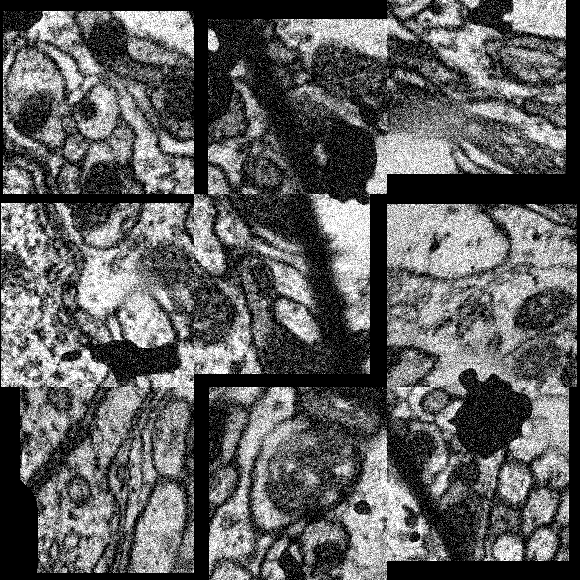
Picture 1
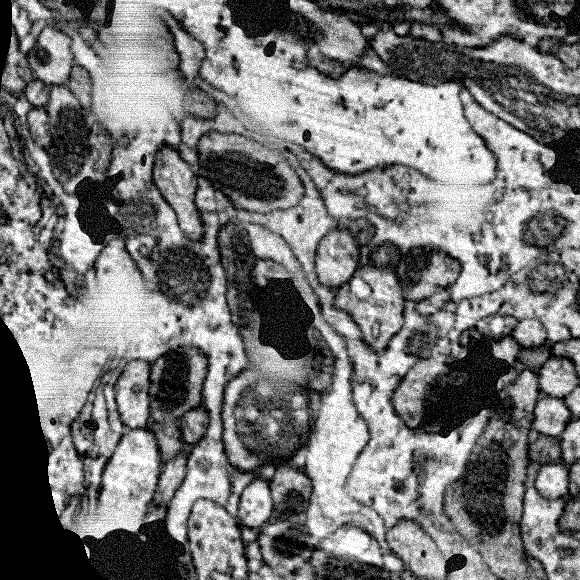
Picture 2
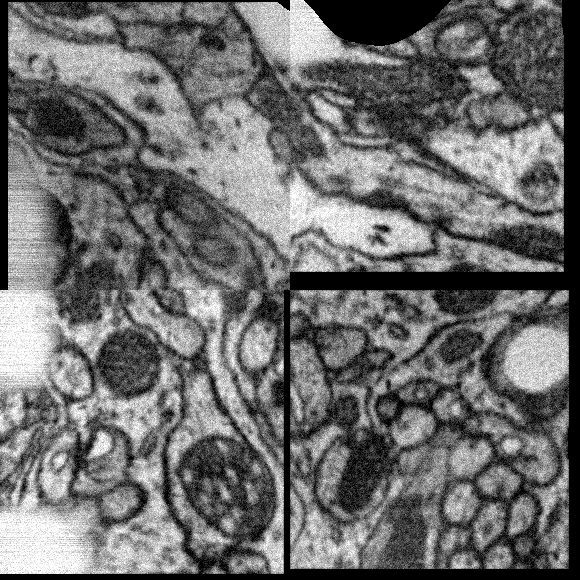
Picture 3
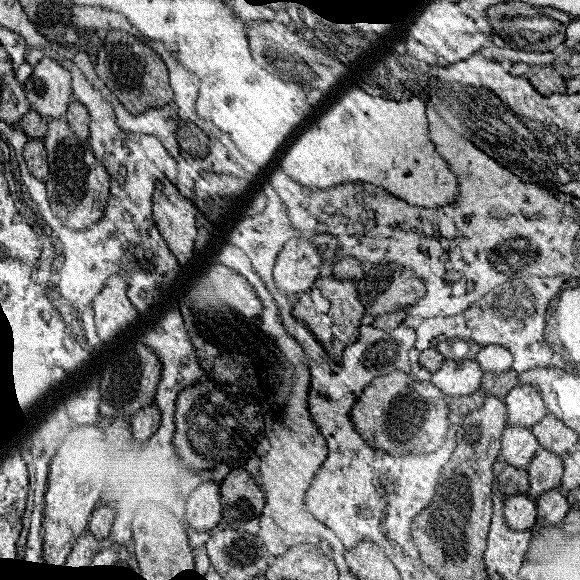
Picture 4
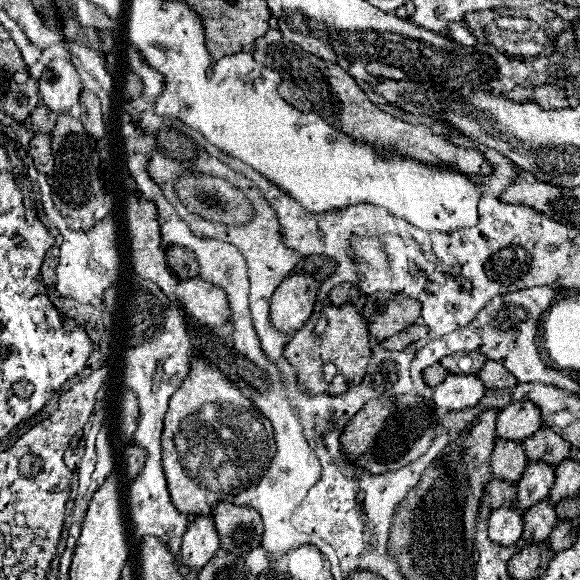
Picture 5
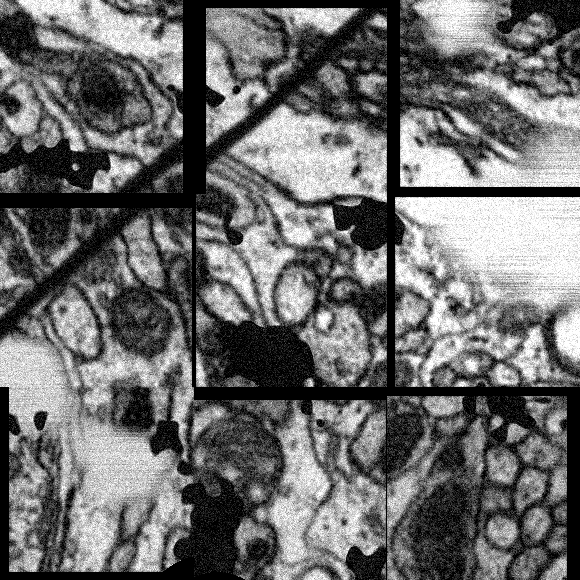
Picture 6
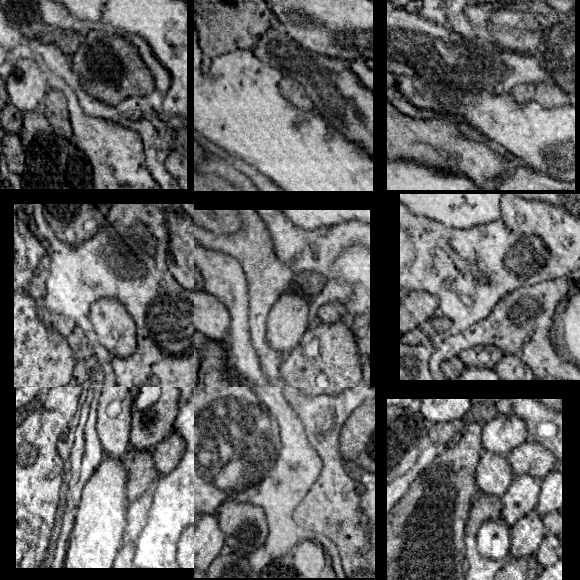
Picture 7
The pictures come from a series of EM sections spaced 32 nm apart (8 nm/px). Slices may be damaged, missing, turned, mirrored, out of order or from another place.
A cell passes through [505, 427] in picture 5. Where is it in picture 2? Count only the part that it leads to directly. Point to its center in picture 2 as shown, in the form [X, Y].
[558, 377]

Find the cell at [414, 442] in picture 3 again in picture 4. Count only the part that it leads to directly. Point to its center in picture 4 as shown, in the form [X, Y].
[458, 378]

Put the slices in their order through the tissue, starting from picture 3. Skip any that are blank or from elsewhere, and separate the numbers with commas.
3, 7, 5, 6, 1, 2, 4

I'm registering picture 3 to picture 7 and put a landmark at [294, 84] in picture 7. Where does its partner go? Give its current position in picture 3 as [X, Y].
[281, 135]

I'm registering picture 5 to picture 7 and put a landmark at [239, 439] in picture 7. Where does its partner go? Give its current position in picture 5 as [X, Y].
[232, 443]

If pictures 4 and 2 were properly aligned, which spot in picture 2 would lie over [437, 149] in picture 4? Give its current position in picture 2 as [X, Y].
[469, 128]

